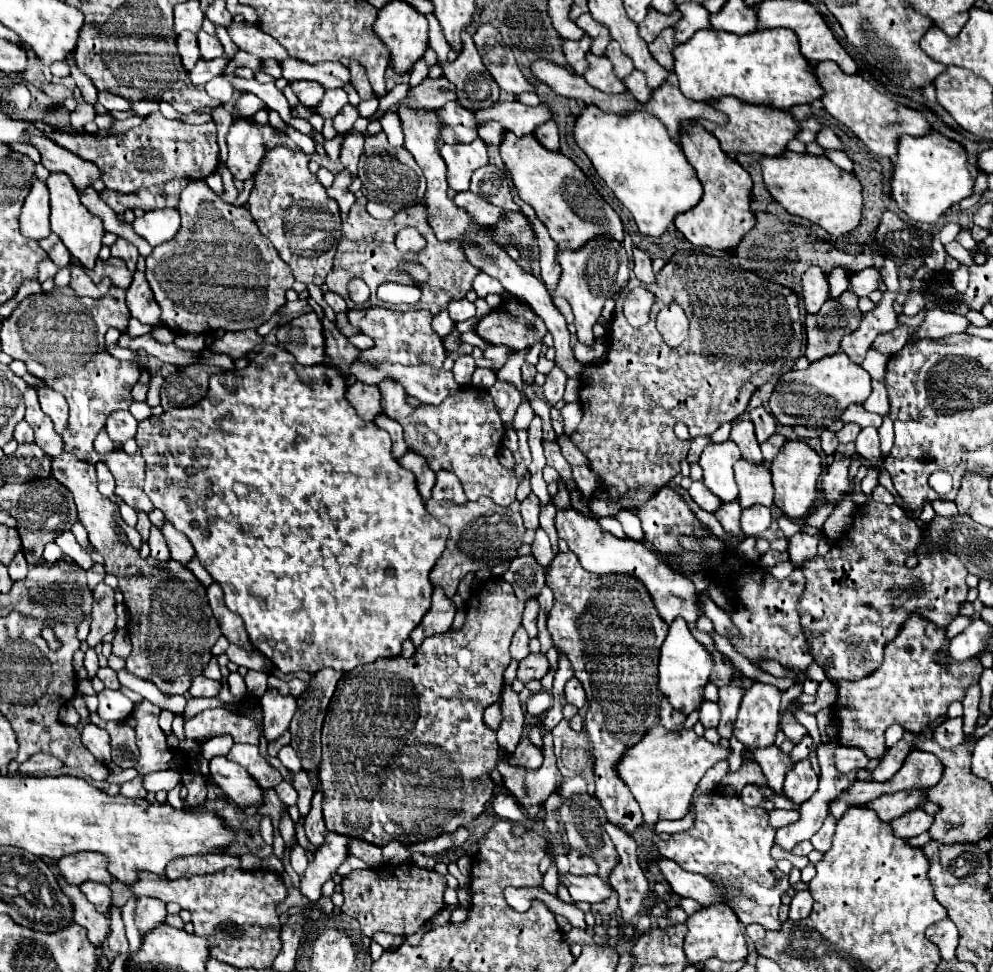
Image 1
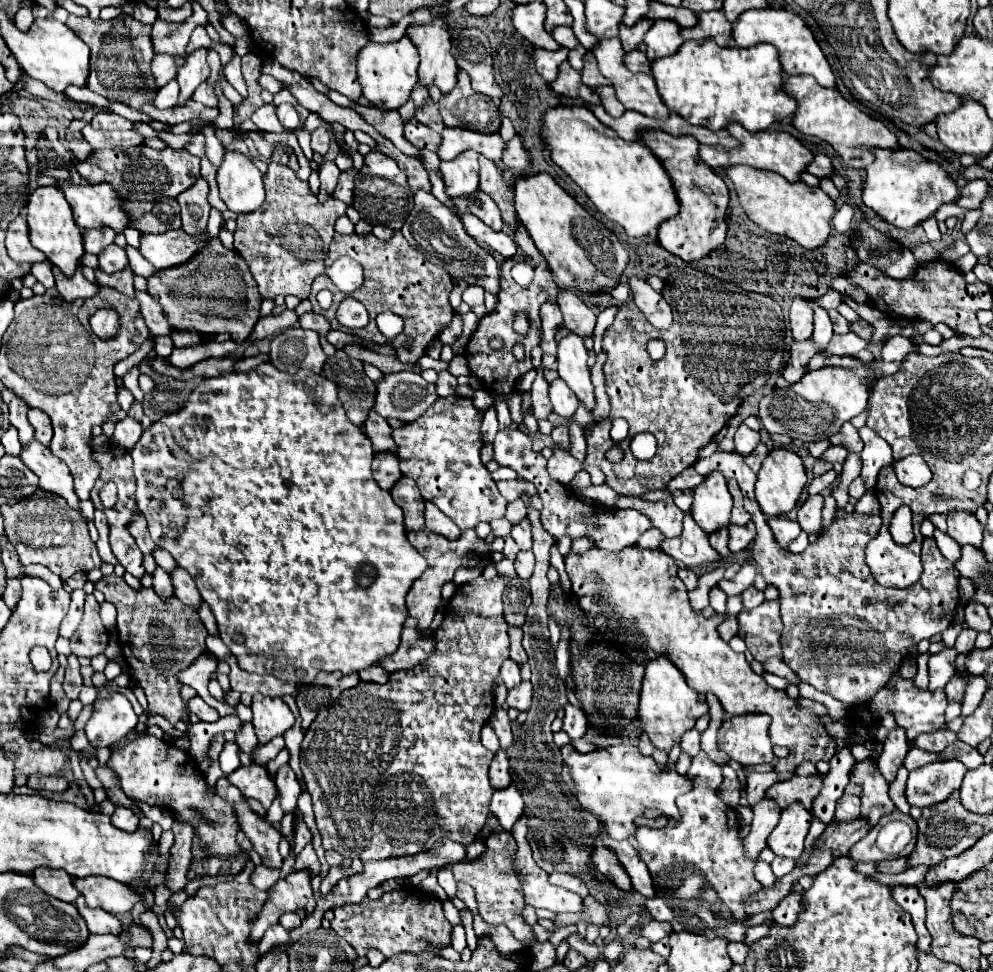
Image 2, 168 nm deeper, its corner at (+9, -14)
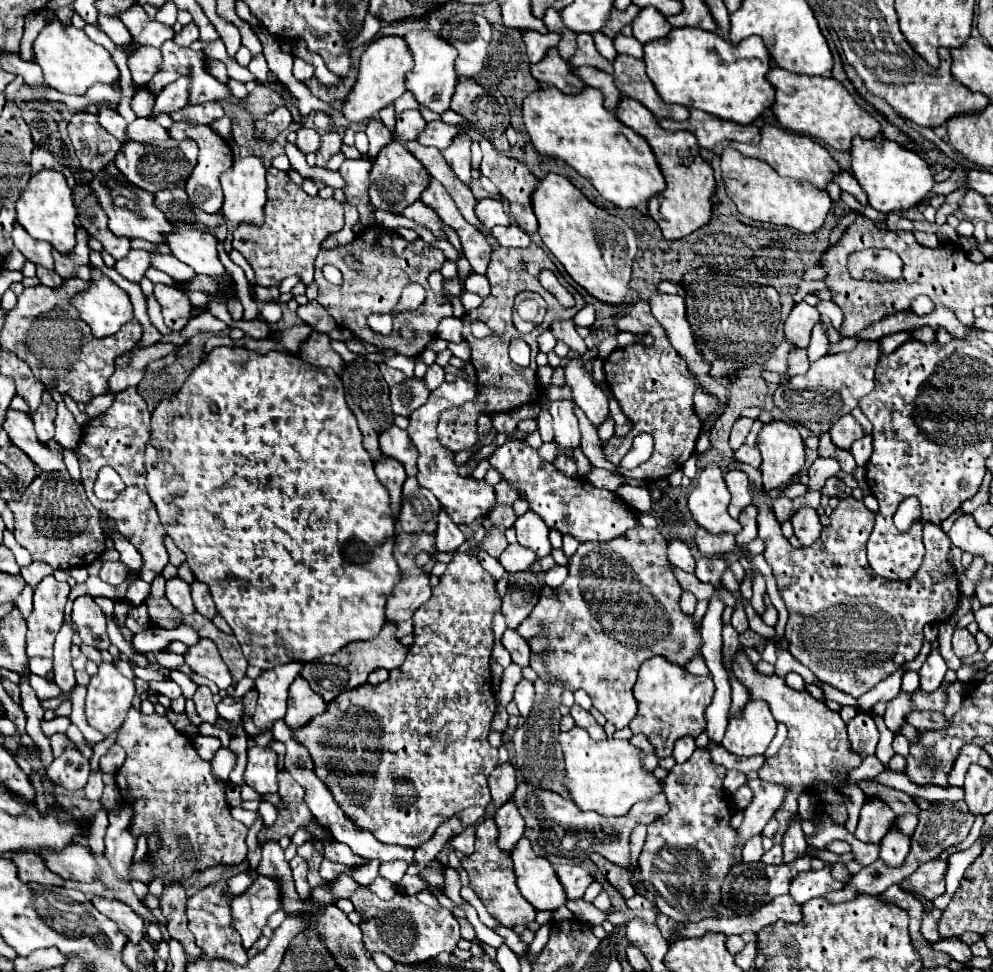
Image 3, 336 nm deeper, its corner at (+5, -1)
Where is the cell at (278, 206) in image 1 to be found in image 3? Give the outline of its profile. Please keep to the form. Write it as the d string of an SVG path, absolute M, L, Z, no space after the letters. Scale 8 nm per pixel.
M268 168L268 200L264 206L264 224L240 224L234 230L232 246L250 262L250 266L256 272L256 284L260 286L276 286L288 276L298 276L302 284L310 284L314 276L314 260L320 250L320 244L334 232L342 230L344 226L344 208L334 198L324 200L320 196L308 196L298 184L294 184L288 176L288 172L282 172L278 168Z

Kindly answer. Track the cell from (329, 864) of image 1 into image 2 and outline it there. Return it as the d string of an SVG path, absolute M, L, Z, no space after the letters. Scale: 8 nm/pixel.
M294 871L286 879L280 879L274 883L274 887L268 891L268 903L260 909L260 915L256 915L252 923L252 931L248 935L248 943L258 943L264 935L264 931L278 923L278 917L288 911L304 909L308 899L312 897L310 887L310 873L308 871Z

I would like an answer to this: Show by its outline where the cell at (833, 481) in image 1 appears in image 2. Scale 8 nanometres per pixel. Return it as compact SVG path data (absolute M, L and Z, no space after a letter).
M812 495L798 509L798 525L808 535L814 535L814 533L822 531L822 525L820 525L820 521L822 521L822 515L820 515L822 513L822 503L824 503L824 499L820 495Z

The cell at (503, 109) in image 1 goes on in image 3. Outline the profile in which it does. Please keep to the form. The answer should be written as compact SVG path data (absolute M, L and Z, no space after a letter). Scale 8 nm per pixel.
M442 120L436 122L428 122L428 130L424 130L424 134L420 134L420 144L422 146L436 146L438 150L444 150L452 144L452 138L460 132L468 132L470 126L468 124L446 124Z

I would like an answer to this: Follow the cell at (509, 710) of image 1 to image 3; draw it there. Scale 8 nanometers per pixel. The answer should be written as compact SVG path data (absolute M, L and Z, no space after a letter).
M504 762L492 770L492 774L488 776L488 786L490 786L492 800L494 800L496 808L502 806L508 798L512 798L516 784L518 784L516 782L516 770L512 768L510 762Z

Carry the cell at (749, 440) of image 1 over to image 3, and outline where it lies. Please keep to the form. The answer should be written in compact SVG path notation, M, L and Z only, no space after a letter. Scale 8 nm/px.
M750 484L752 504L758 508L758 538L764 542L764 558L772 568L782 600L790 612L784 638L788 642L790 654L808 666L812 674L828 682L830 686L858 698L872 690L878 682L888 678L902 664L914 660L922 648L924 634L922 628L930 622L950 620L956 604L960 600L958 576L956 568L950 560L950 538L948 534L926 522L926 566L920 568L920 574L908 582L888 582L878 574L872 574L872 568L866 560L866 540L874 528L874 512L870 512L864 502L854 500L852 496L840 496L838 506L830 516L830 526L824 526L822 536L810 547L794 548L788 538L784 538L780 530L780 522L766 506L764 500L758 498L754 484Z

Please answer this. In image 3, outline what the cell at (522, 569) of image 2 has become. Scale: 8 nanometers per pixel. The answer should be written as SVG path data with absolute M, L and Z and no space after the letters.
M510 544L502 554L500 554L500 564L508 570L508 572L524 572L524 570L530 570L530 566L538 560L538 556L530 550L530 548L524 548L520 544Z

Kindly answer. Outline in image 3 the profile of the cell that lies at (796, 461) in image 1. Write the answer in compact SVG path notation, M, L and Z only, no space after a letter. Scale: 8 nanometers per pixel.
M782 420L764 424L758 434L758 448L762 452L762 484L764 490L784 488L804 468L804 442L798 430Z

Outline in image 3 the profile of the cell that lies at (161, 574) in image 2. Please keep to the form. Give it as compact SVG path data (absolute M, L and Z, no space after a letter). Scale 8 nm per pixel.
M174 576L174 578L166 580L166 598L182 614L192 614L194 612L194 604L192 604L192 598L190 598L190 586L180 576Z

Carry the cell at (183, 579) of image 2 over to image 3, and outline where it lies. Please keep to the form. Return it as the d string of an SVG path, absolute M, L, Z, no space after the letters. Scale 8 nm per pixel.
M194 580L190 584L190 590L192 590L192 600L194 600L194 606L196 606L196 612L200 612L202 616L212 620L214 614L216 614L216 608L214 608L208 586L204 582L200 582L200 580Z

